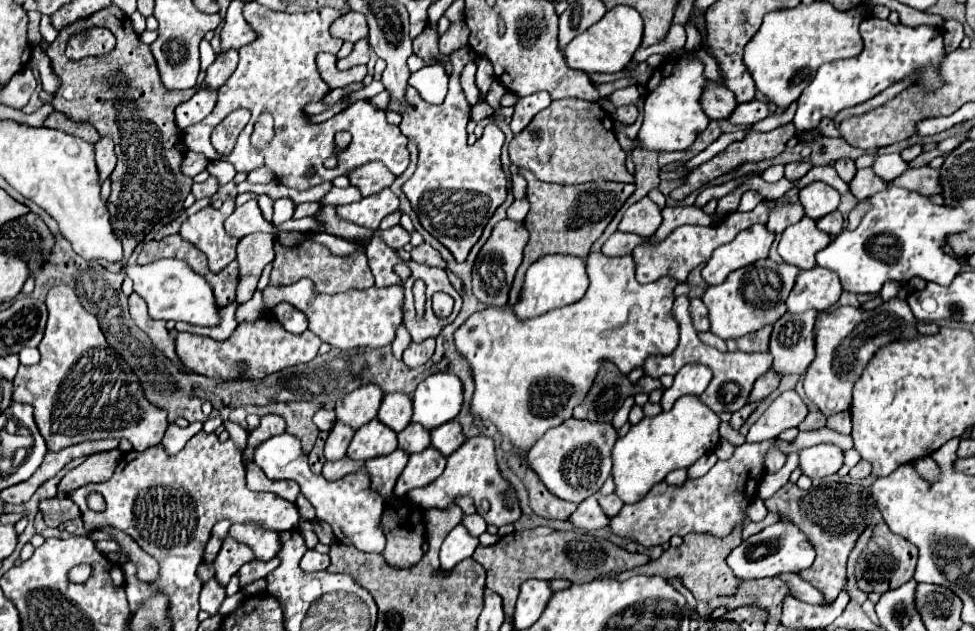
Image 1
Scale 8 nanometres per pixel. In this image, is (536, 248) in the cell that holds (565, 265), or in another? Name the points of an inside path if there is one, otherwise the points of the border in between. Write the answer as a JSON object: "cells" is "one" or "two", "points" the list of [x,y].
{"cells":"two","points":[[511,308],[517,304],[526,272],[536,260],[552,254],[577,257]]}

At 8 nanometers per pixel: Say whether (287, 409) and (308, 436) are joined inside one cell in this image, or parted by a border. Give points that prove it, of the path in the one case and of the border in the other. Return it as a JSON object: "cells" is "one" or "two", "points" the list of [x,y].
{"cells":"one","points":[[301,431]]}

